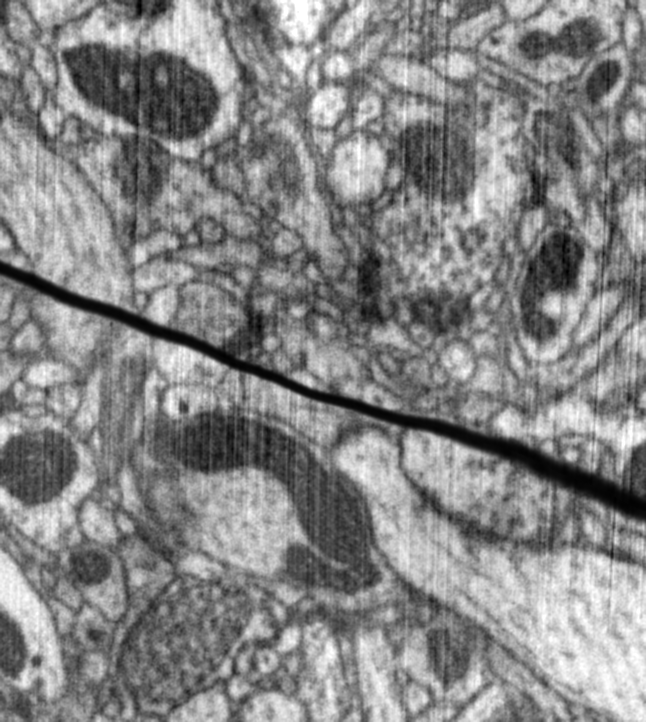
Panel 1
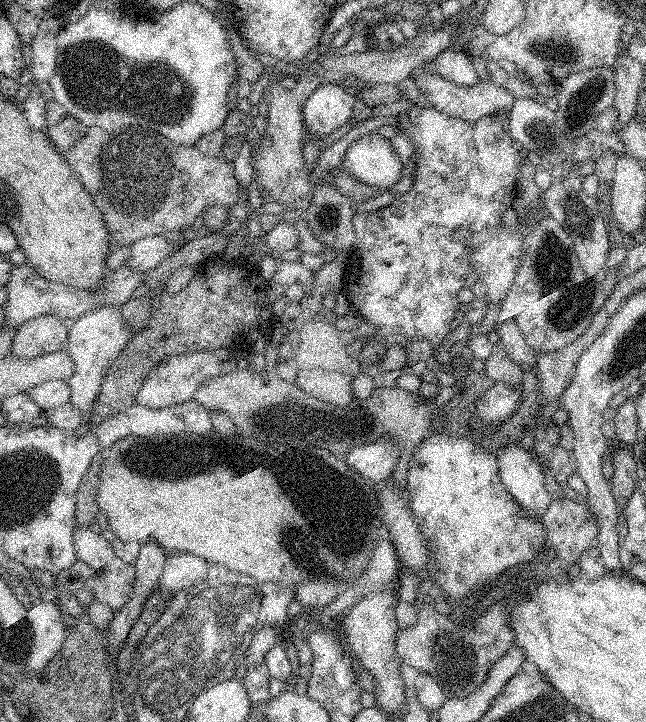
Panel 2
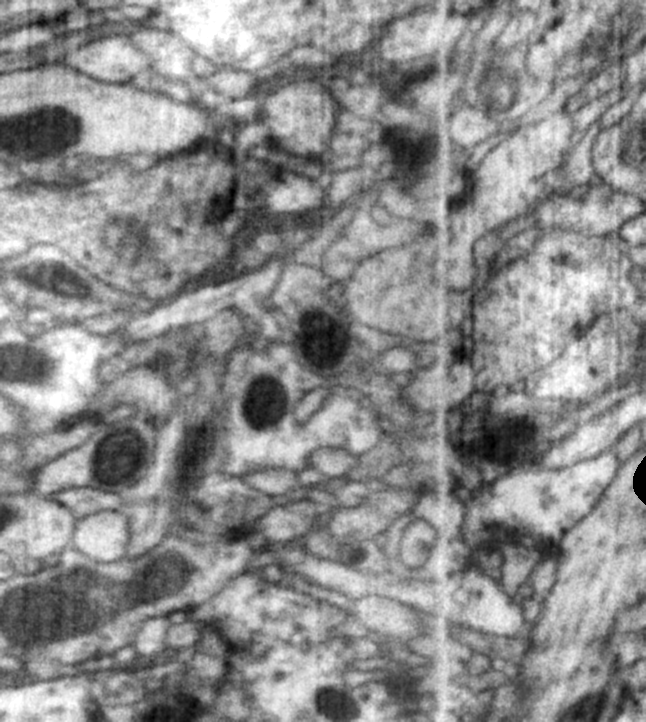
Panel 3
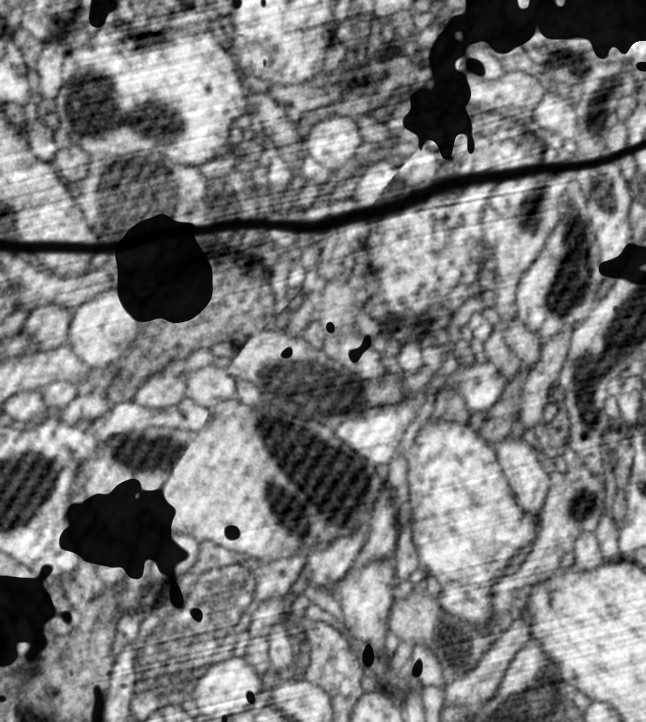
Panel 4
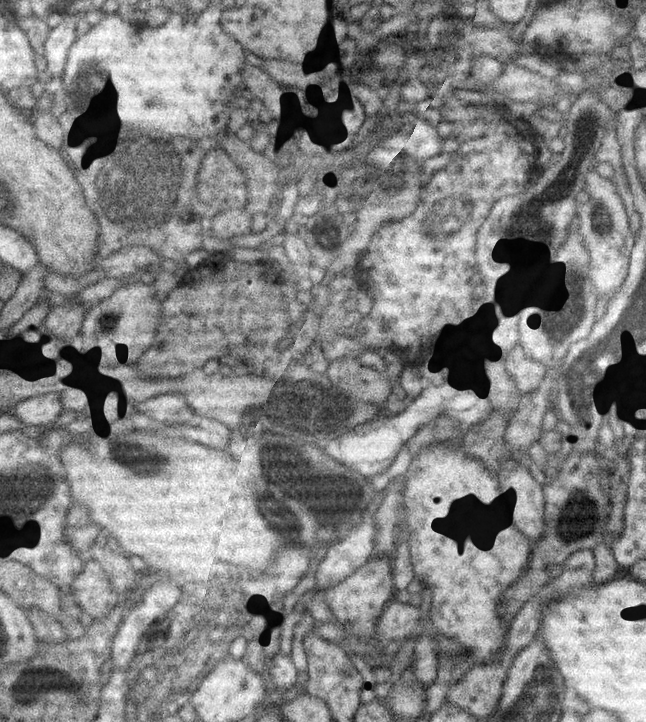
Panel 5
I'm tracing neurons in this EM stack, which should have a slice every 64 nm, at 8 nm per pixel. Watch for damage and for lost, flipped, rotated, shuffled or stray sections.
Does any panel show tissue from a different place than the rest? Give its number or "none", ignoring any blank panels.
3

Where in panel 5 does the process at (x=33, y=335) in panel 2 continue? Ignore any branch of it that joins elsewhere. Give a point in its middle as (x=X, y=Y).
(x=64, y=323)

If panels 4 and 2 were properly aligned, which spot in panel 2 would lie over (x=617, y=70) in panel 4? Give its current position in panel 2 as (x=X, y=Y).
(x=594, y=83)

